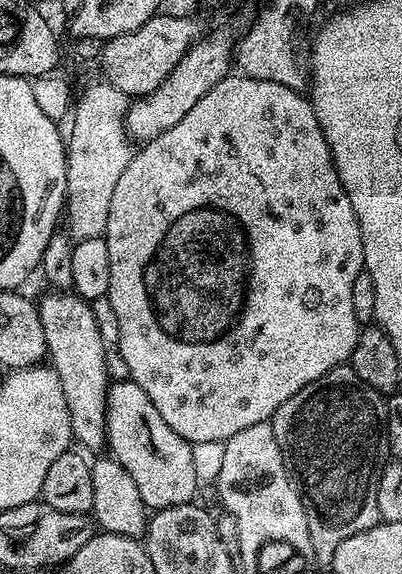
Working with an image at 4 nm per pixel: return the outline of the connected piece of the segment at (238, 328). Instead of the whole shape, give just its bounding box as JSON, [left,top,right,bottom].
[105,74,364,446]

